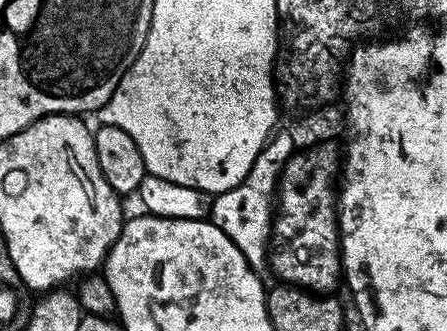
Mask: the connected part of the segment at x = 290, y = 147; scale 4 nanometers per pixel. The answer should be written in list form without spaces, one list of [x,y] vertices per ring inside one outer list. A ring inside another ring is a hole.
[[[278,129],[259,152],[254,165],[248,171],[247,178],[239,186],[221,192],[212,199],[209,219],[227,235],[227,238],[235,242],[235,246],[242,250],[253,272],[260,276],[269,268],[269,241],[275,219],[278,184],[285,171],[285,164],[295,154],[296,148],[288,129]]]

